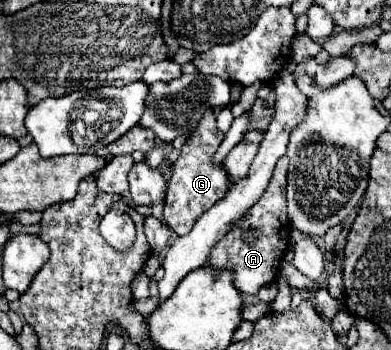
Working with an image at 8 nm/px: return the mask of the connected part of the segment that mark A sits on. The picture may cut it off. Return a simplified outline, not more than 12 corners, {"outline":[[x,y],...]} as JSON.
{"outline":[[287,159],[211,249],[245,295],[275,283],[289,247]]}

